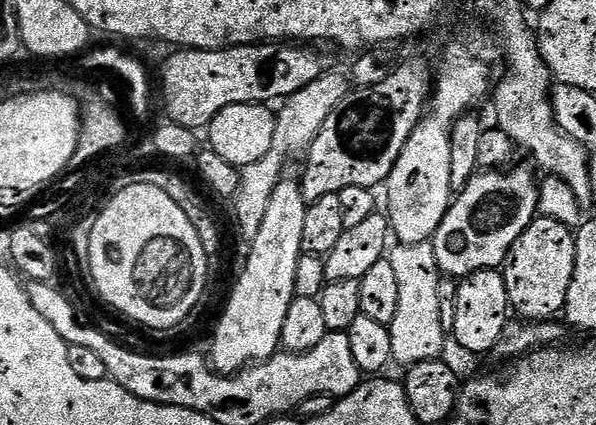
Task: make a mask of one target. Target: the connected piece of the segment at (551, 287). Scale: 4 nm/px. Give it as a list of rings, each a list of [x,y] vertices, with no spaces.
[[[536,216],[531,226],[504,259],[501,272],[505,279],[505,291],[509,295],[510,312],[523,323],[551,323],[555,316],[567,307],[569,283],[573,283],[573,267],[577,259],[575,233],[561,222],[545,216]]]

